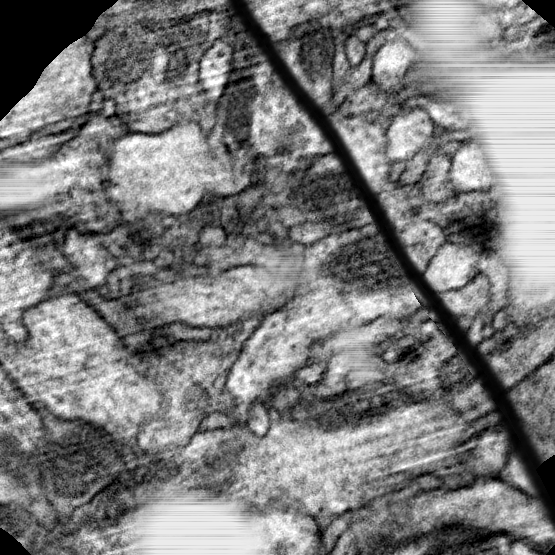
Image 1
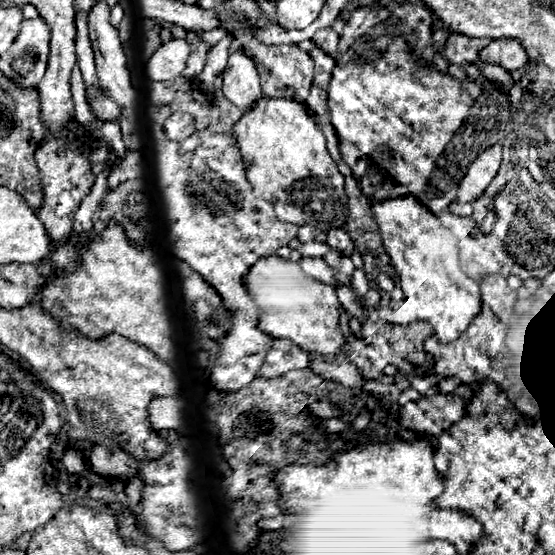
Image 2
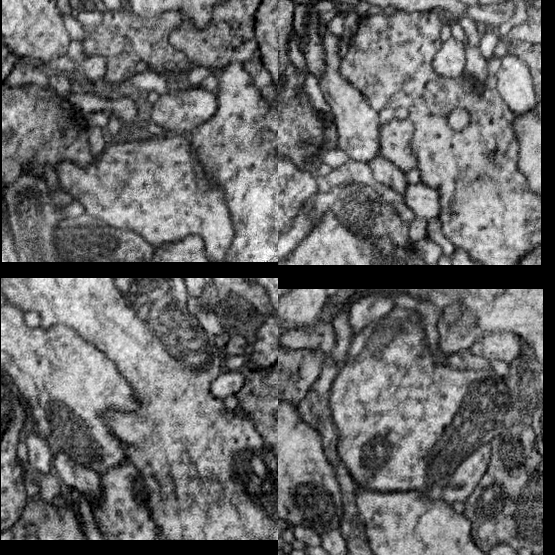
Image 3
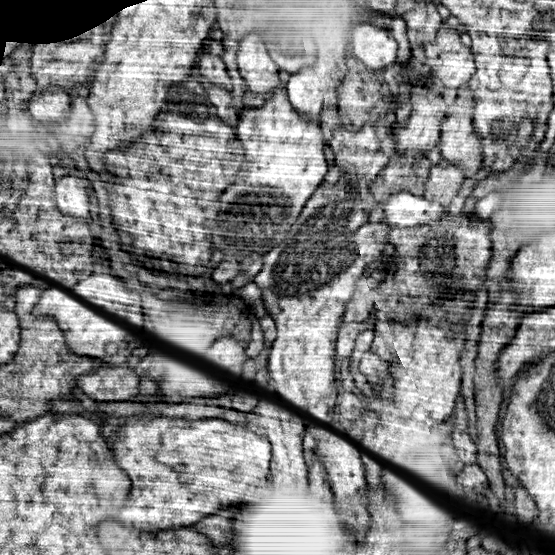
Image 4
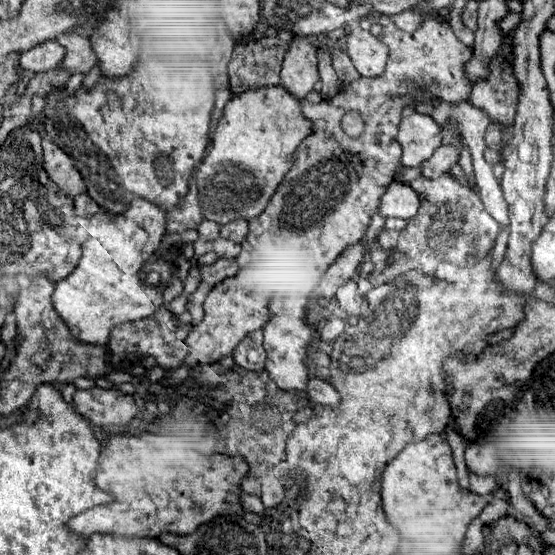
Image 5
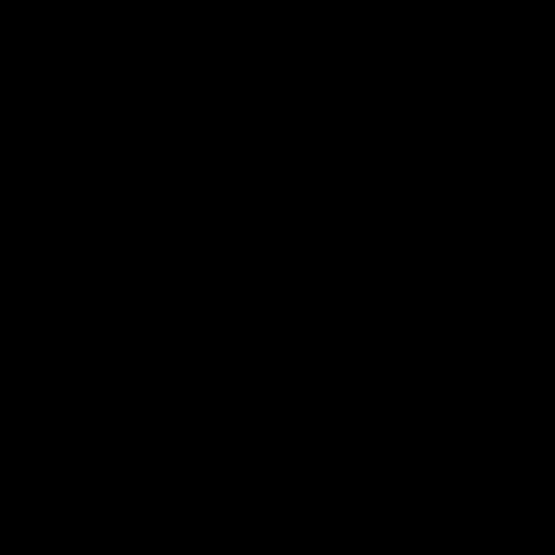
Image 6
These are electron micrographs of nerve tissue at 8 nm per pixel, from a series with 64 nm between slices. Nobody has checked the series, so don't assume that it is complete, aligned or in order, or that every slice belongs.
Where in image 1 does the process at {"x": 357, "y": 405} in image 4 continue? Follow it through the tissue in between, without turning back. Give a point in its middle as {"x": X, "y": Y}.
{"x": 287, "y": 396}

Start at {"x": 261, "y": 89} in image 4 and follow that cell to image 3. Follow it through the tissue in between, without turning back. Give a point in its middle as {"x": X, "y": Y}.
{"x": 299, "y": 308}

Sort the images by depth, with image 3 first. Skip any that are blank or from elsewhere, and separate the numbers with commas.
3, 2, 5, 1, 4

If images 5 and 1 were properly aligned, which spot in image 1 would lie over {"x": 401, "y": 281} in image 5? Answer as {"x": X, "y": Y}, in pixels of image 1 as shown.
{"x": 395, "y": 380}

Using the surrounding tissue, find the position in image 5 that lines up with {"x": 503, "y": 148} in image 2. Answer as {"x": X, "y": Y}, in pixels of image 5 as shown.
{"x": 41, "y": 147}

